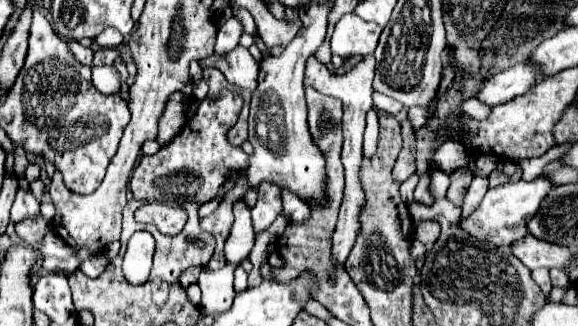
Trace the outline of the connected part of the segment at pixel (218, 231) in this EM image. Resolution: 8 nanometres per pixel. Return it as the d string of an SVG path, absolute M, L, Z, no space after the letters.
M238 178L236 186L232 188L232 192L228 192L222 200L220 200L220 206L216 208L216 212L212 212L210 216L202 218L200 221L201 228L204 228L206 232L214 234L216 238L216 252L212 256L212 260L208 262L208 268L216 270L216 268L222 268L226 264L226 258L224 258L224 242L230 234L230 228L232 228L232 222L234 222L234 214L232 214L232 206L238 198L244 198L244 194L248 192L248 184L246 184L246 178Z

